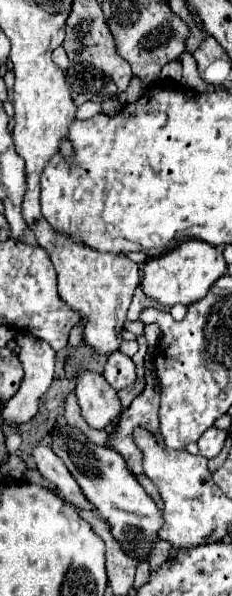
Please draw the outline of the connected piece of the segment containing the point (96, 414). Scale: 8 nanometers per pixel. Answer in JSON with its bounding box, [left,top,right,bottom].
[75,365,121,429]

